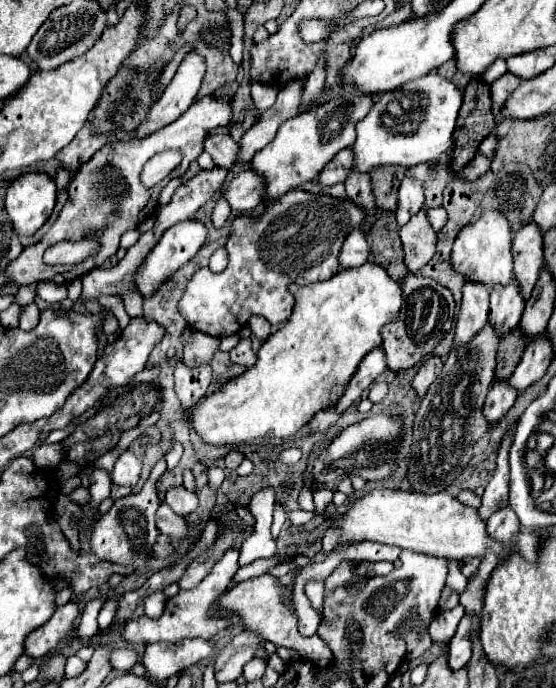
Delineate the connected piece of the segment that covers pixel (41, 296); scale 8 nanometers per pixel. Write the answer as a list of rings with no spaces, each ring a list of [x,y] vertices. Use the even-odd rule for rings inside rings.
[[[40,282],[36,292],[36,304],[50,304],[50,302],[62,302],[66,298],[66,286],[54,284],[54,282]]]

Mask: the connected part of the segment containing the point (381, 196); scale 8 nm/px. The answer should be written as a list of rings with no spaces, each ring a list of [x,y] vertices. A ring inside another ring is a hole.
[[[382,166],[380,170],[372,170],[370,178],[374,186],[376,206],[382,210],[396,210],[398,186],[404,180],[404,168],[402,166]]]

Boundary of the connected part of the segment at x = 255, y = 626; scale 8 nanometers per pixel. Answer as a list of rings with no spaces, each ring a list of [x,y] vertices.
[[[264,574],[258,578],[250,578],[246,582],[236,584],[232,590],[228,590],[228,594],[224,594],[220,598],[220,612],[228,612],[228,614],[238,614],[240,620],[244,622],[246,630],[256,632],[258,636],[262,636],[266,642],[274,642],[276,646],[286,646],[286,648],[294,648],[298,652],[302,652],[304,660],[316,660],[318,666],[328,666],[332,651],[328,645],[317,635],[304,637],[298,632],[298,616],[296,616],[296,606],[292,602],[292,598],[286,598],[286,586],[280,584],[280,578],[272,576],[272,574]]]

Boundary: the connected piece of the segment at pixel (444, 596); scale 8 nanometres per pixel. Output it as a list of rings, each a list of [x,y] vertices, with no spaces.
[[[445,586],[439,599],[439,609],[452,609],[459,604],[460,594]]]

